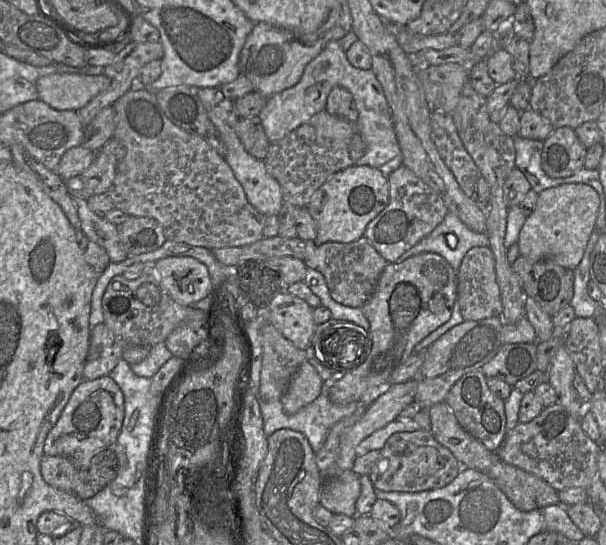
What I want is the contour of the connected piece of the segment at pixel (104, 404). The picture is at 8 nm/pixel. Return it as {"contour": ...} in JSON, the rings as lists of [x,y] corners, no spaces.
{"contour":[[[110,375],[82,381],[72,392],[54,427],[44,442],[44,455],[63,456],[69,459],[76,470],[87,469],[92,457],[99,451],[114,447],[124,420],[124,395]]]}

